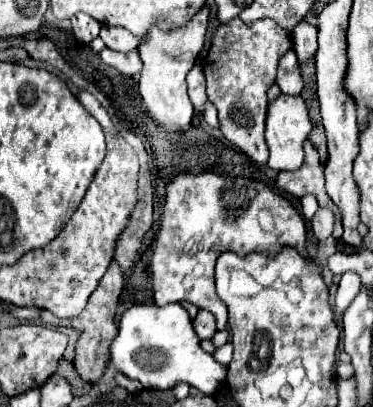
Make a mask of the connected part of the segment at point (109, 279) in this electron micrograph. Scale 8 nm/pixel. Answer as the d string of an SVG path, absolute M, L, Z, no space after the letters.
M113 258L113 262L109 264L105 276L101 278L97 290L89 296L87 300L87 306L83 308L83 312L75 318L69 318L69 320L61 320L57 318L55 314L51 312L43 312L41 314L41 320L45 324L51 324L51 326L71 326L75 330L81 332L79 340L75 342L75 360L73 360L73 366L75 370L79 372L79 376L85 380L85 382L97 382L107 366L107 346L111 344L111 338L115 338L115 330L117 330L117 324L115 324L115 310L117 310L117 302L119 302L119 294L121 294L121 288L123 288L123 274L121 274L121 266L119 262Z

